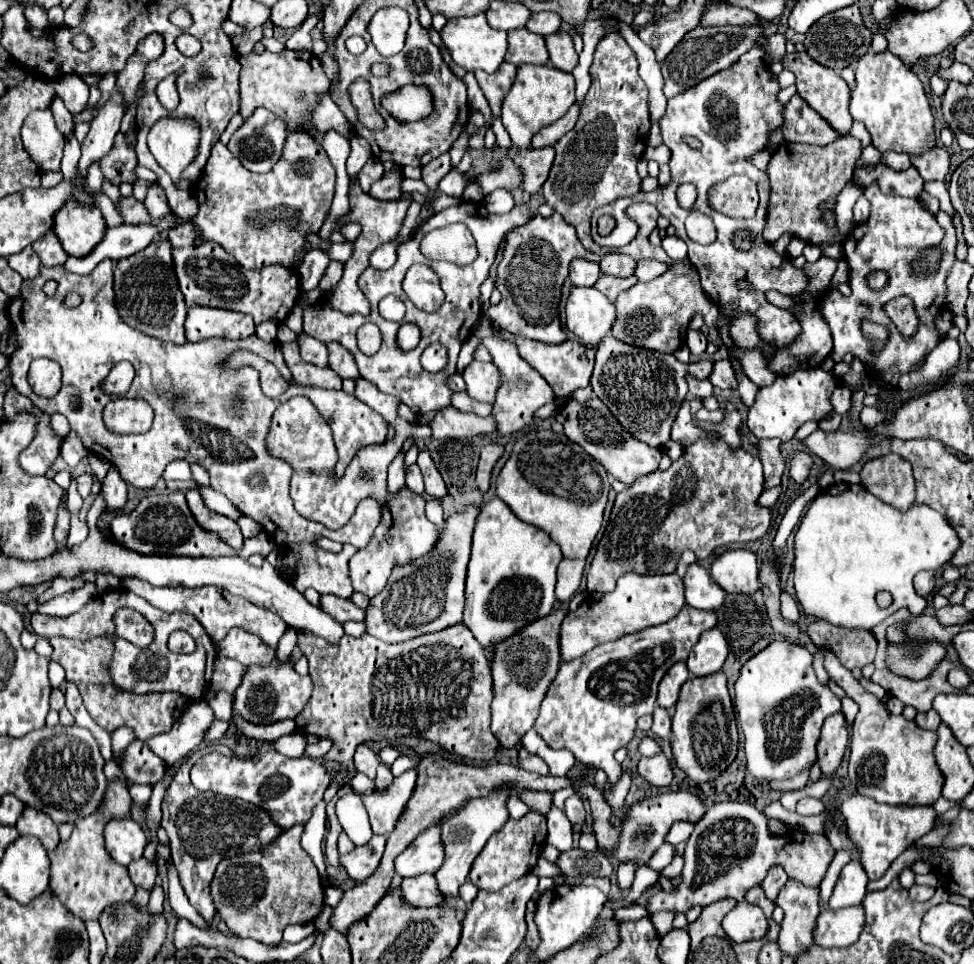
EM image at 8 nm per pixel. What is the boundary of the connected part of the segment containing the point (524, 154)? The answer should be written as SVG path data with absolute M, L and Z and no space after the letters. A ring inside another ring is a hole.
M520 149L514 163L522 167L524 173L524 191L534 195L542 189L544 181L548 179L548 171L554 161L554 149Z

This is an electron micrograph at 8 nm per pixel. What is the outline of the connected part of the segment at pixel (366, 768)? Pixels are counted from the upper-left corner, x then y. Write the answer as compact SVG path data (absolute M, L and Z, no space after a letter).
M360 745L356 749L356 753L354 753L354 767L356 767L356 771L368 775L370 779L376 779L376 767L378 765L380 765L380 759L370 747Z

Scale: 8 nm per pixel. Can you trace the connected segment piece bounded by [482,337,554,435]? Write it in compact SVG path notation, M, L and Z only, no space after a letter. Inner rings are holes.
M488 337L482 343L490 351L494 365L502 371L502 387L498 389L498 397L496 397L496 403L492 409L492 417L498 425L496 433L512 435L512 433L520 431L522 427L530 425L534 421L534 413L542 405L552 401L554 393L552 393L552 387L544 381L544 377L540 377L540 373L536 373L532 369L532 365L528 365L528 361L524 361L520 357L516 343L494 339L494 337Z

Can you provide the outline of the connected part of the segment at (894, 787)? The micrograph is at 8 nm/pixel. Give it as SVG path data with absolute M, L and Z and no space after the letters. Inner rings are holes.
M818 647L818 649L824 653L824 669L828 671L830 679L834 679L834 683L838 683L846 691L846 695L852 697L860 705L860 711L852 725L852 745L850 745L850 765L848 765L848 775L850 775L850 783L854 785L854 789L860 795L870 797L878 803L886 803L886 805L902 805L902 803L932 805L942 795L942 783L944 783L944 777L938 771L934 753L932 753L936 745L936 733L918 729L914 721L906 721L902 715L892 715L880 699L876 699L874 695L862 689L862 685L854 679L850 669L844 669L844 665L836 661L832 649L828 647Z

